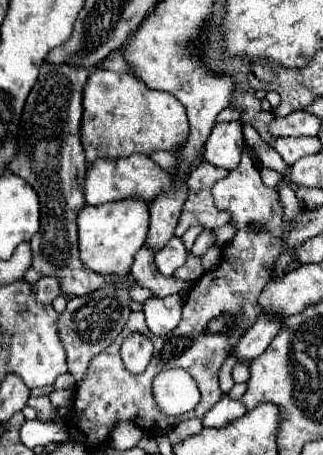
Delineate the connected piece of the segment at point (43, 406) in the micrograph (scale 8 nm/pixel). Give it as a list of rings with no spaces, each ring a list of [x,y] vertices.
[[[48,396],[30,397],[27,401],[27,405],[37,410],[39,414],[37,415],[37,420],[43,423],[49,423],[56,411],[56,409],[51,405]]]

